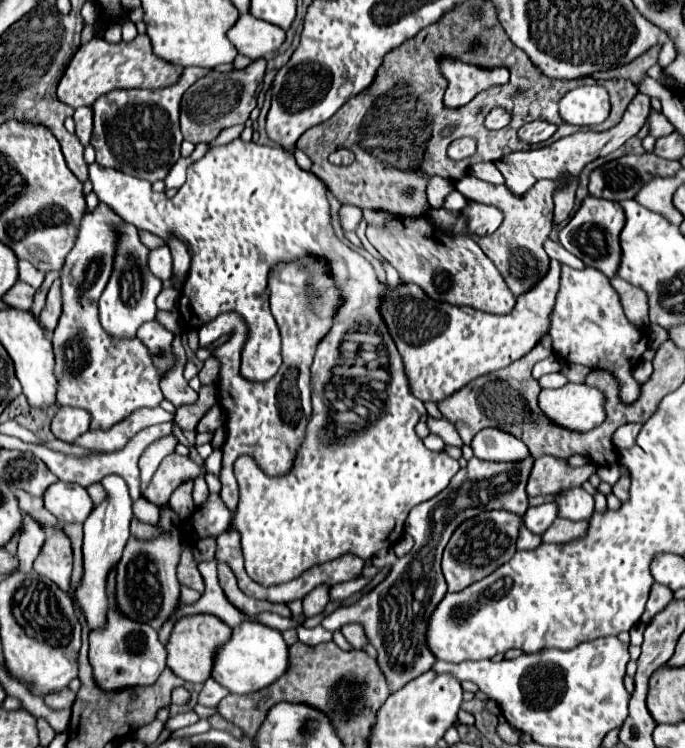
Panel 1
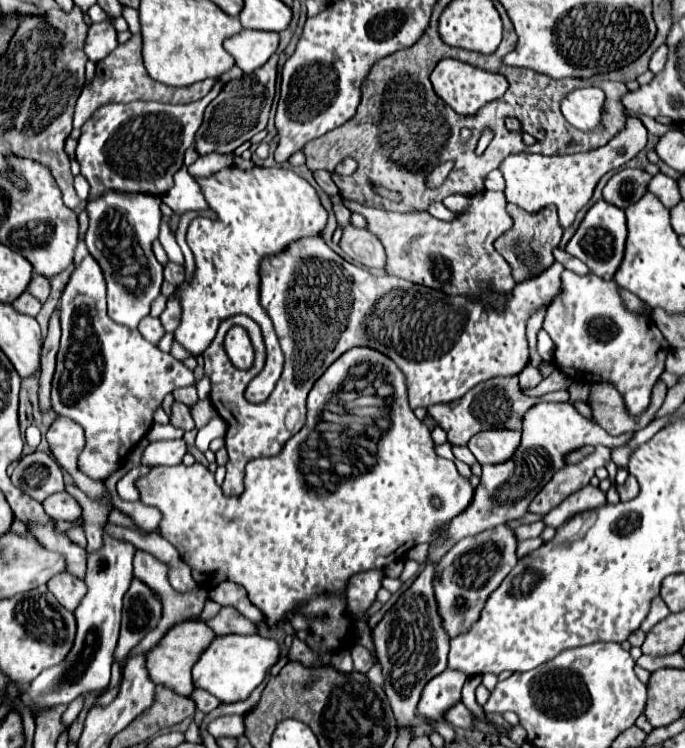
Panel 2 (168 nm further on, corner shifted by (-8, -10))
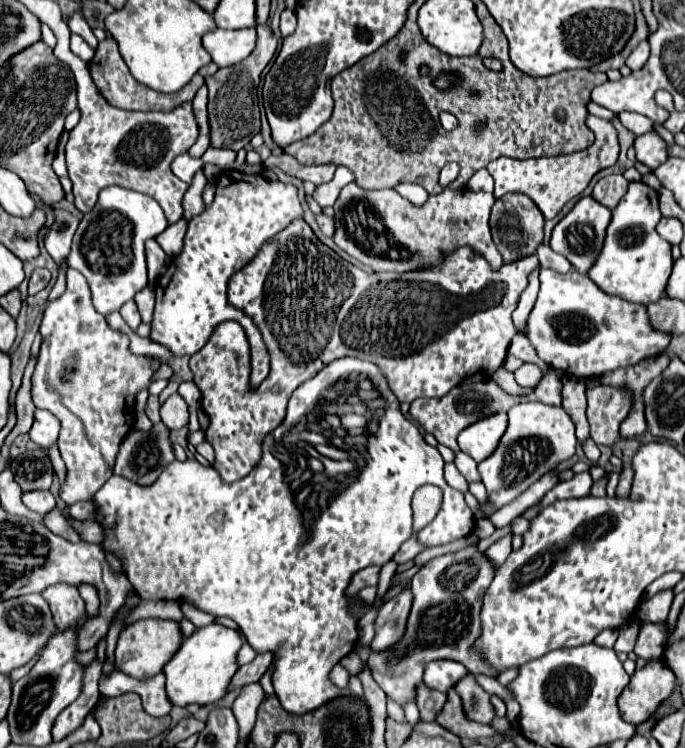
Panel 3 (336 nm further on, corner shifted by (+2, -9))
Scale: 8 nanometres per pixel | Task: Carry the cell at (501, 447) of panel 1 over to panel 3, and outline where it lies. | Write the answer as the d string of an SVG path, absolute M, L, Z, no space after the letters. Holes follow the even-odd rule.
M501 411L489 415L463 429L463 433L459 435L459 447L463 453L471 455L479 463L485 457L489 457L489 453L493 453L505 429L507 429L507 413Z

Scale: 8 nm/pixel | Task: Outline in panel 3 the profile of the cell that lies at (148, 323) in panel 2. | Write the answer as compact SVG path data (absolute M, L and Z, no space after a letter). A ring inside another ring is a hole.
M127 301L127 303L121 307L119 313L121 313L121 317L127 321L127 325L129 325L131 329L137 329L137 327L139 327L141 317L139 317L139 311L137 311L135 301Z

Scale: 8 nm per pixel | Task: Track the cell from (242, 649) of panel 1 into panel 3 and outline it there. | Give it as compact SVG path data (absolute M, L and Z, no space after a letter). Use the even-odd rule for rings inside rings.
M207 625L195 629L195 633L183 639L175 655L165 663L165 691L169 703L175 707L187 707L191 703L209 705L223 699L231 677L237 671L237 651L241 647L241 635L223 625Z

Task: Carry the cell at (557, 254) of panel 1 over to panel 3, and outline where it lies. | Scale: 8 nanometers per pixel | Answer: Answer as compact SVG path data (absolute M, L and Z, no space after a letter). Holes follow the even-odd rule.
M549 245L537 247L537 259L539 259L541 267L547 267L547 269L553 269L553 271L559 271L559 273L567 273L567 271L573 269L571 263L567 261L567 257L555 253Z

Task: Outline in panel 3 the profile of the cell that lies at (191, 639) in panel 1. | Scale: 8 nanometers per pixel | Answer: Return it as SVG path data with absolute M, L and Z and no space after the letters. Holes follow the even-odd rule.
M141 619L121 629L117 647L115 647L115 669L135 677L135 679L151 679L161 673L165 661L173 657L175 649L181 645L183 637L179 633L179 623L163 621L163 619Z

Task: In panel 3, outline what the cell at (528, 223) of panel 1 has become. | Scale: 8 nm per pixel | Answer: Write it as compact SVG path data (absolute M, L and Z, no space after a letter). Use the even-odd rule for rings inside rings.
M509 193L497 199L491 209L489 225L491 225L493 241L505 263L533 255L535 249L543 241L543 213L537 209L537 205L527 195L521 195L521 193Z

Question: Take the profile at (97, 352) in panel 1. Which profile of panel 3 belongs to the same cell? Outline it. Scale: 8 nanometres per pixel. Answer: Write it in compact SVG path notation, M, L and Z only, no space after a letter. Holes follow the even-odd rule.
M75 269L67 271L67 291L47 305L39 333L43 341L31 377L31 399L37 409L47 409L61 421L57 445L67 465L67 477L65 483L59 487L59 497L67 505L73 505L79 501L89 501L113 475L119 443L133 429L135 423L135 395L139 389L147 389L151 385L151 375L157 371L159 363L149 361L147 357L133 355L129 351L129 337L109 329L105 317L99 315L91 305L85 277L81 277L81 273L77 273Z

